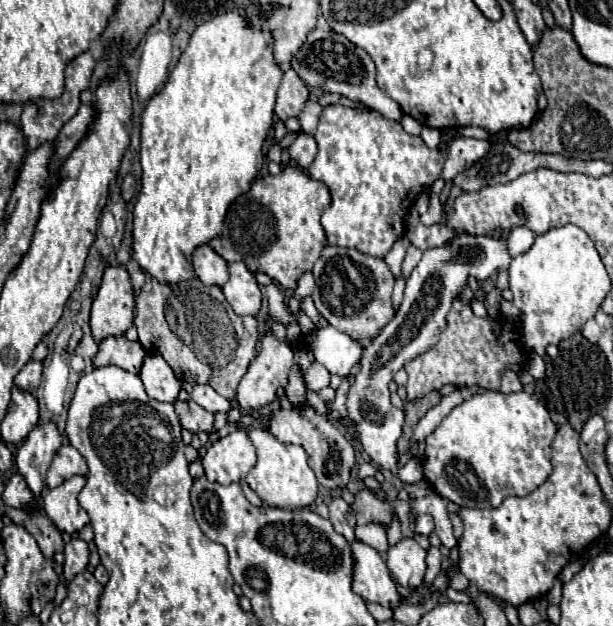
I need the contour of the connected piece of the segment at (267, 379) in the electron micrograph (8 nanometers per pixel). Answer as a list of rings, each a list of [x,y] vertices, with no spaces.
[[[266,334],[262,338],[260,354],[254,358],[254,362],[248,368],[248,372],[242,376],[242,380],[238,384],[236,398],[238,398],[238,404],[242,406],[242,410],[252,410],[252,408],[258,408],[258,406],[272,404],[274,398],[276,398],[276,390],[280,386],[288,384],[288,372],[290,372],[292,364],[294,364],[292,348],[286,342],[280,342],[276,336]]]

